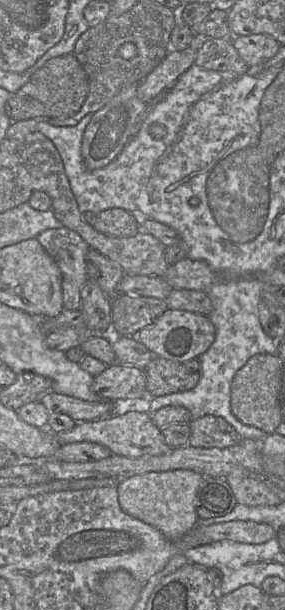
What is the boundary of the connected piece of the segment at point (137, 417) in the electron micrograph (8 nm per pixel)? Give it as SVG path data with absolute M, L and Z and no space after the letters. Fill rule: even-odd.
M127 411L124 414L78 422L72 429L56 433L55 436L60 445L83 441L93 442L107 447L114 455L132 458L162 455L173 449L165 443L161 429L154 424L151 414L147 412Z

